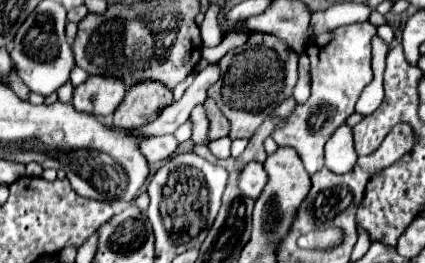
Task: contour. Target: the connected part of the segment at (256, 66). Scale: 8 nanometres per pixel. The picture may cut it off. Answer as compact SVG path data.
M236 22L230 30L248 34L248 40L246 44L226 52L216 62L220 68L220 78L212 88L208 88L208 96L228 118L232 126L230 138L250 140L260 128L260 124L270 116L270 112L274 112L276 106L280 106L286 98L292 96L294 86L298 82L298 54L284 40L274 38L272 34L244 30L240 22Z

